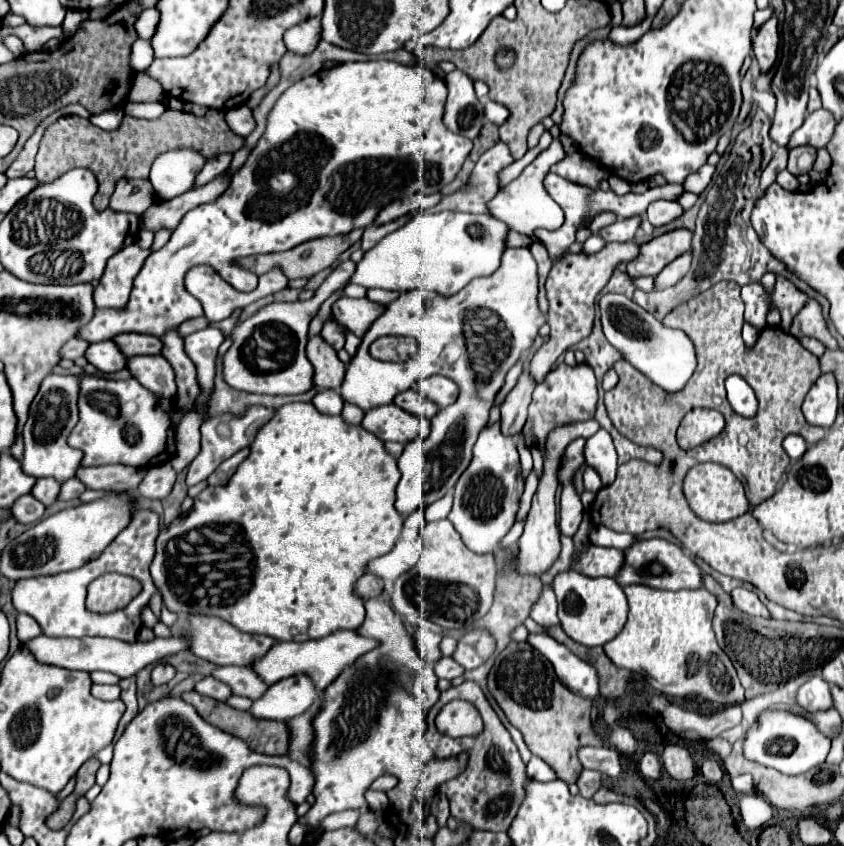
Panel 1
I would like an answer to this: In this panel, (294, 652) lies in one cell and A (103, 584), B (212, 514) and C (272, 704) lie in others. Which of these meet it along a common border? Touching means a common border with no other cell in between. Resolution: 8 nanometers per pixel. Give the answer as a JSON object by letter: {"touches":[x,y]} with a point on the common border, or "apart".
{"A":"apart","B":{"touches":[320,638]},"C":{"touches":[299,675]}}

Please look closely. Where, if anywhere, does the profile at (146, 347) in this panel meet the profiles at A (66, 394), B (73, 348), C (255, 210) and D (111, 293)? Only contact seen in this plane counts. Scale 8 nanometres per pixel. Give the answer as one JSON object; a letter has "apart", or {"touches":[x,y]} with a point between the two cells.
{"A":"apart","B":"apart","C":{"touches":[136,332]},"D":"apart"}

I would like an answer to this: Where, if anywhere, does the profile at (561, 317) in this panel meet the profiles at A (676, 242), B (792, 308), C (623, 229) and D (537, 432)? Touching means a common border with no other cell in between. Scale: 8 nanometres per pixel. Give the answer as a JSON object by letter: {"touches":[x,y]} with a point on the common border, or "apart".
{"A":{"touches":[636,255]},"B":"apart","C":{"touches":[619,241]},"D":{"touches":[547,373]}}

